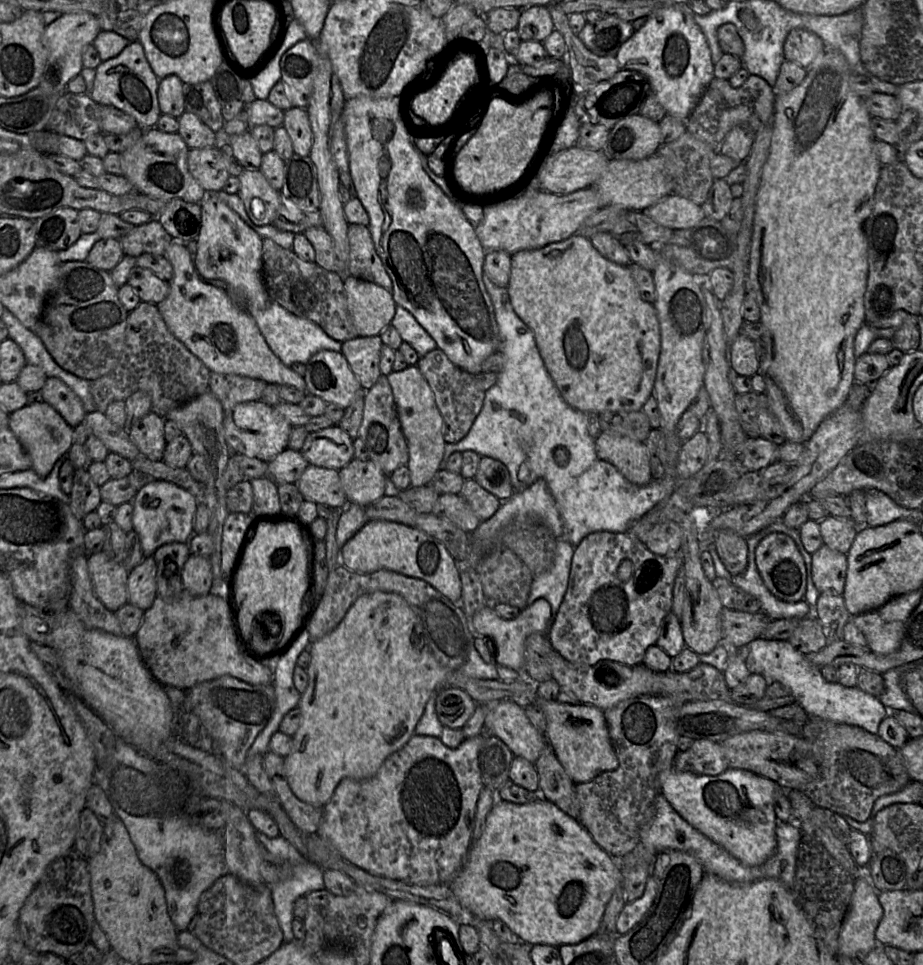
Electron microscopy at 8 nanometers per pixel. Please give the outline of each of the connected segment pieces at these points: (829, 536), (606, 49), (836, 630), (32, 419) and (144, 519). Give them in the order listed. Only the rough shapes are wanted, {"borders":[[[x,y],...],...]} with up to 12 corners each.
{"borders":[[[852,518],[819,522],[823,544],[847,554],[859,531]],[[608,14],[587,22],[578,37],[593,53],[616,57],[634,32]],[[823,592],[814,615],[828,643],[851,620],[843,595]],[[48,403],[9,414],[9,428],[45,478],[74,429]],[[153,479],[132,500],[144,557],[188,543],[198,498]]]}

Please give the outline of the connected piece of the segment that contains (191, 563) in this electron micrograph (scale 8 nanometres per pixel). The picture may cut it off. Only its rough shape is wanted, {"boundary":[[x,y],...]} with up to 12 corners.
{"boundary":[[190,554],[182,570],[184,590],[210,593],[209,557]]}

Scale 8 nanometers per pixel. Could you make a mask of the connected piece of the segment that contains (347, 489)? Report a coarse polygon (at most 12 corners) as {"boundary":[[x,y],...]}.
{"boundary":[[353,458],[339,470],[347,503],[384,496],[386,474]]}

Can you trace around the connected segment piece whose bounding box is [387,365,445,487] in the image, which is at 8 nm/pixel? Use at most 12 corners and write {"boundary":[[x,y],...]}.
{"boundary":[[416,365],[392,371],[411,486],[424,486],[445,450],[443,418]]}

